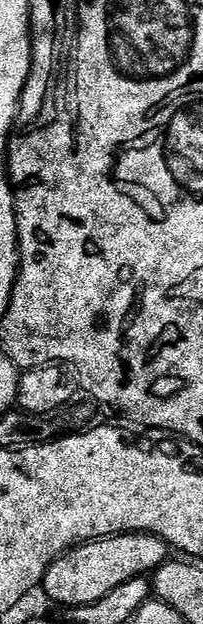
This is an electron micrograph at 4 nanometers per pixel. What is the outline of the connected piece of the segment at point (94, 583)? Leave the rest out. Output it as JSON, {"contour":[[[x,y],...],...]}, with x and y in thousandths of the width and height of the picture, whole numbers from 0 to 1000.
{"contour":[[[591,854],[576,861],[429,867],[241,905],[222,917],[212,946],[251,962],[286,963],[300,973],[443,970],[507,960],[507,954],[567,947],[586,934],[626,934],[626,928],[768,918],[778,909],[813,904],[837,886],[837,875],[813,872],[808,864],[739,854]]]}

